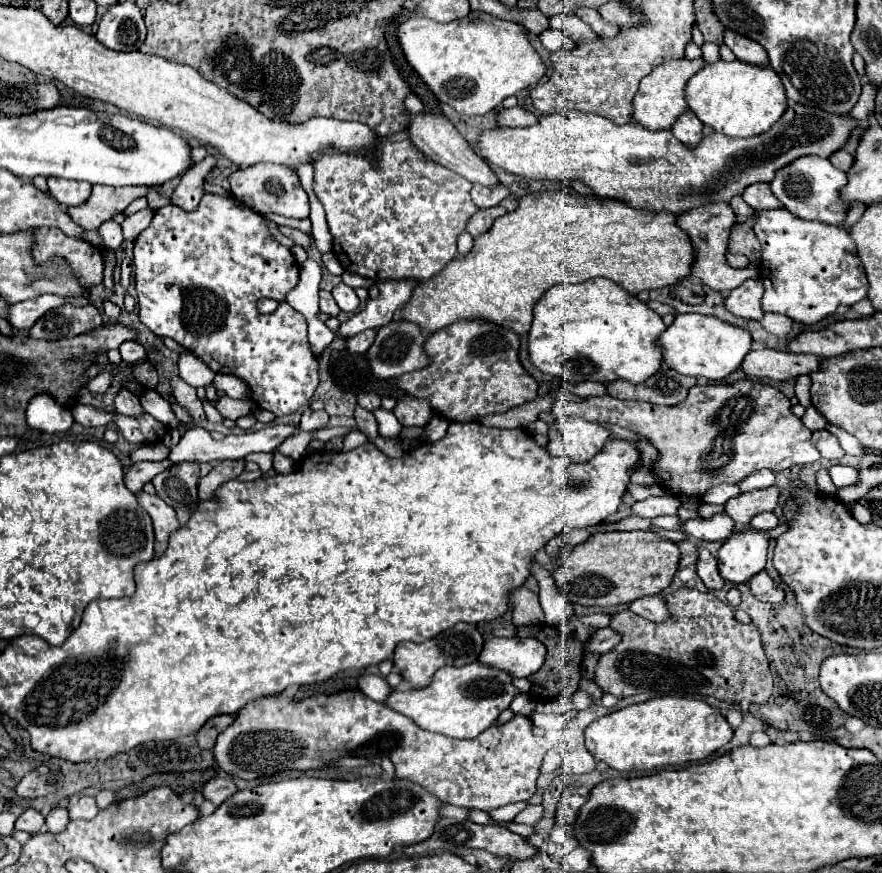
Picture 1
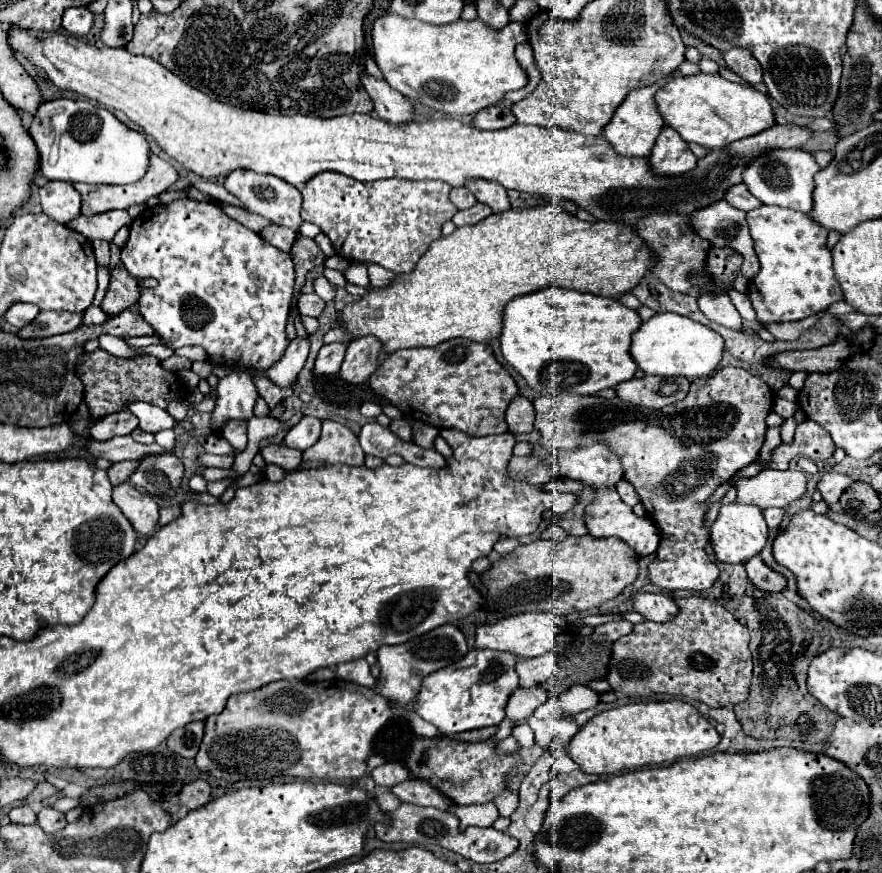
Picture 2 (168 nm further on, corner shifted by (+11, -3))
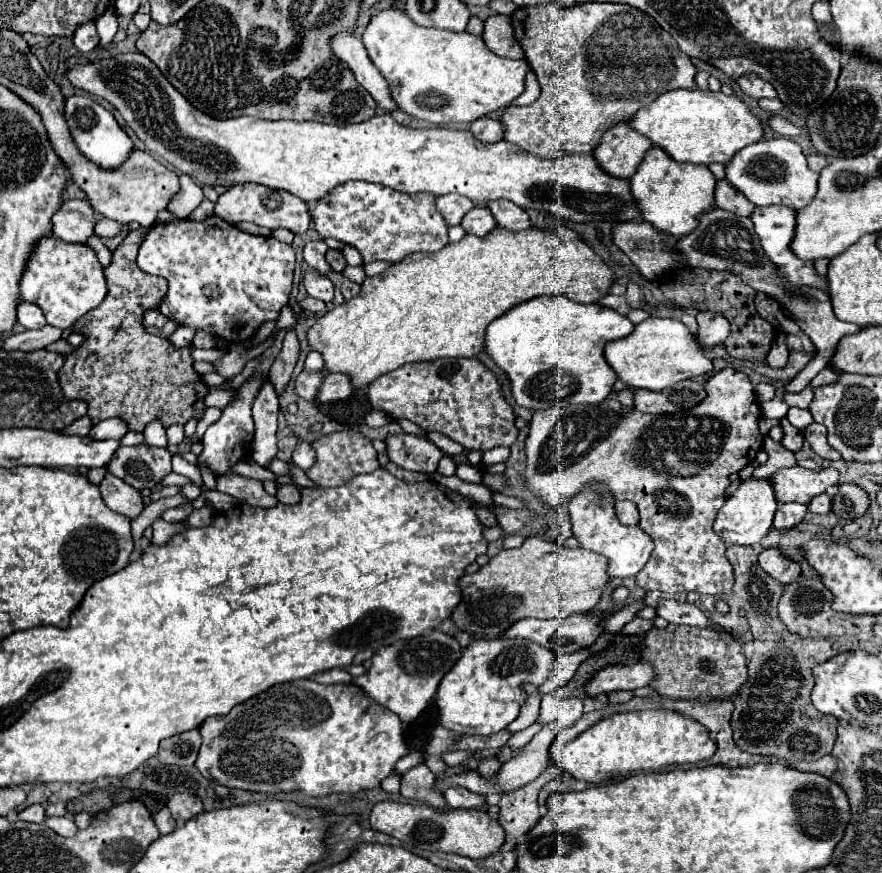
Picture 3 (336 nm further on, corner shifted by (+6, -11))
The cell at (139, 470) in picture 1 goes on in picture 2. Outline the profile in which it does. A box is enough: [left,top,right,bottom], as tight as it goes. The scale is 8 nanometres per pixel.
[108,461,136,487]

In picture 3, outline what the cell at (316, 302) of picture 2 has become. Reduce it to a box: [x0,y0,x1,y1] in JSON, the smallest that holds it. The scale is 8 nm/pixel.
[299,297,325,315]

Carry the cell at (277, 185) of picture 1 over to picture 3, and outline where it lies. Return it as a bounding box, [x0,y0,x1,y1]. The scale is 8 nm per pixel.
[215,183,309,233]

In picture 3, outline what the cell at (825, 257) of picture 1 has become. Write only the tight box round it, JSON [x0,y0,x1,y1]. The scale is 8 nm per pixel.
[751,205,827,291]

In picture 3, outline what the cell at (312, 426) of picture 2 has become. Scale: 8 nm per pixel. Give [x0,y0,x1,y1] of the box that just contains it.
[293,441,315,471]

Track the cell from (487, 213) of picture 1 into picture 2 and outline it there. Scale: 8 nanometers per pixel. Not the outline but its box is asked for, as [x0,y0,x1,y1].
[452,203,492,227]

